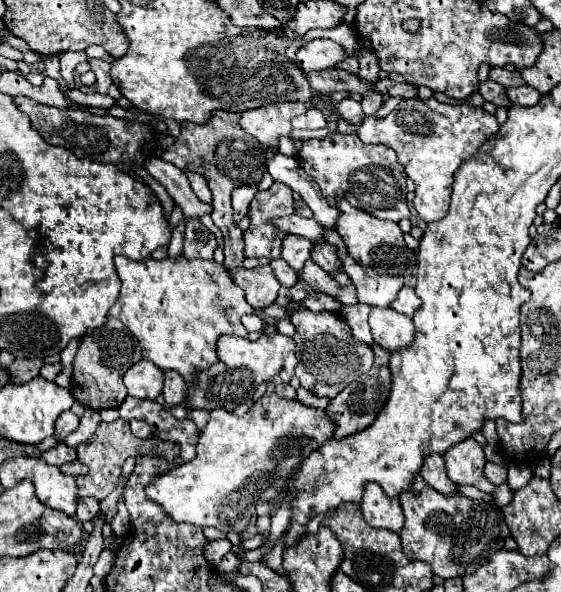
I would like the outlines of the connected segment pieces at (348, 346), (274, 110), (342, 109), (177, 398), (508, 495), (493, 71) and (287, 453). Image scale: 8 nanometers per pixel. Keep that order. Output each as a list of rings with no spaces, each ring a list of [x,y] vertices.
[[[298,308],[290,314],[290,322],[296,328],[294,342],[296,342],[296,378],[300,380],[302,388],[316,396],[334,398],[340,390],[344,390],[350,382],[358,380],[364,372],[368,372],[374,364],[372,348],[364,342],[358,342],[352,336],[350,326],[346,320],[336,312],[310,312],[308,308]]]
[[[280,102],[280,104],[268,104],[262,108],[252,108],[248,112],[242,112],[240,126],[252,134],[262,146],[278,146],[280,136],[288,136],[292,132],[290,120],[294,116],[300,116],[306,112],[306,106],[302,102]]]
[[[344,98],[342,102],[338,102],[338,104],[336,104],[336,110],[338,110],[338,114],[340,114],[344,120],[348,120],[348,122],[354,124],[354,126],[358,126],[358,124],[364,120],[364,112],[362,112],[362,108],[360,108],[360,102],[356,102],[356,100],[352,100],[352,98]]]
[[[164,372],[164,400],[166,404],[174,406],[174,404],[184,404],[184,390],[186,390],[186,382],[178,372]]]
[[[498,486],[494,498],[496,498],[496,508],[504,508],[512,500],[512,490],[508,486]]]
[[[492,66],[490,68],[490,80],[498,82],[498,84],[502,84],[506,88],[510,88],[510,86],[522,86],[524,84],[518,72],[510,72],[510,70],[500,68],[500,66]]]
[[[268,384],[266,394],[252,404],[252,408],[242,416],[232,416],[224,410],[210,412],[210,422],[200,432],[200,440],[196,444],[196,456],[190,462],[176,466],[174,470],[158,476],[146,488],[150,500],[158,502],[168,516],[176,522],[188,522],[196,526],[214,526],[220,532],[236,532],[240,534],[252,514],[256,512],[258,502],[276,502],[282,498],[288,484],[294,480],[294,472],[302,468],[302,462],[310,452],[318,450],[326,438],[332,438],[336,430],[336,422],[328,418],[326,410],[302,404],[300,400],[284,400],[276,396],[274,384]]]

